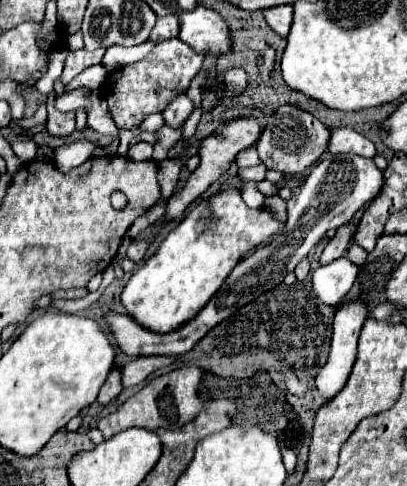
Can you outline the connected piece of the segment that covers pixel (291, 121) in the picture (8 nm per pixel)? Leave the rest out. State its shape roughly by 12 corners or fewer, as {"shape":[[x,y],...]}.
{"shape":[[281,106],[257,142],[261,164],[293,176],[327,150],[329,130]]}

